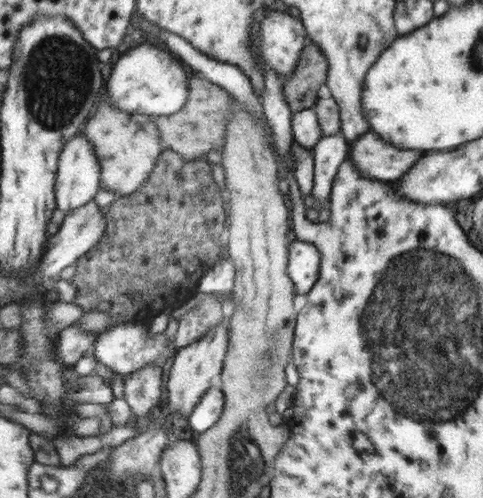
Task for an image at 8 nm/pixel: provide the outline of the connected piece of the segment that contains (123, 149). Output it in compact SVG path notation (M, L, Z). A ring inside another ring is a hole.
M108 93L103 94L101 107L93 120L86 124L84 134L96 149L96 156L104 169L101 188L107 188L116 194L117 199L130 199L139 196L139 189L151 176L161 152L164 151L160 140L159 126L156 118L141 114L128 114L115 109L108 100Z

